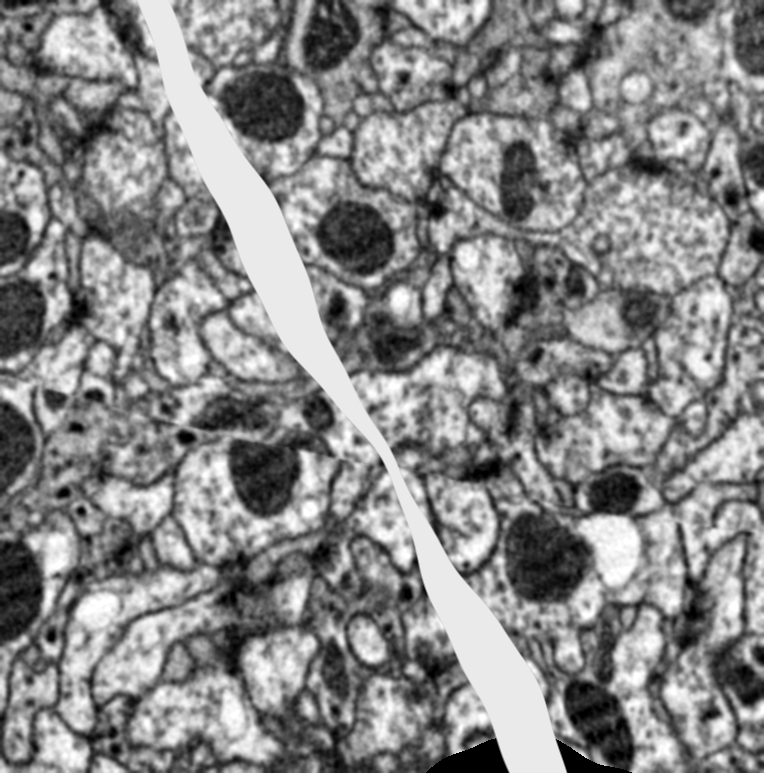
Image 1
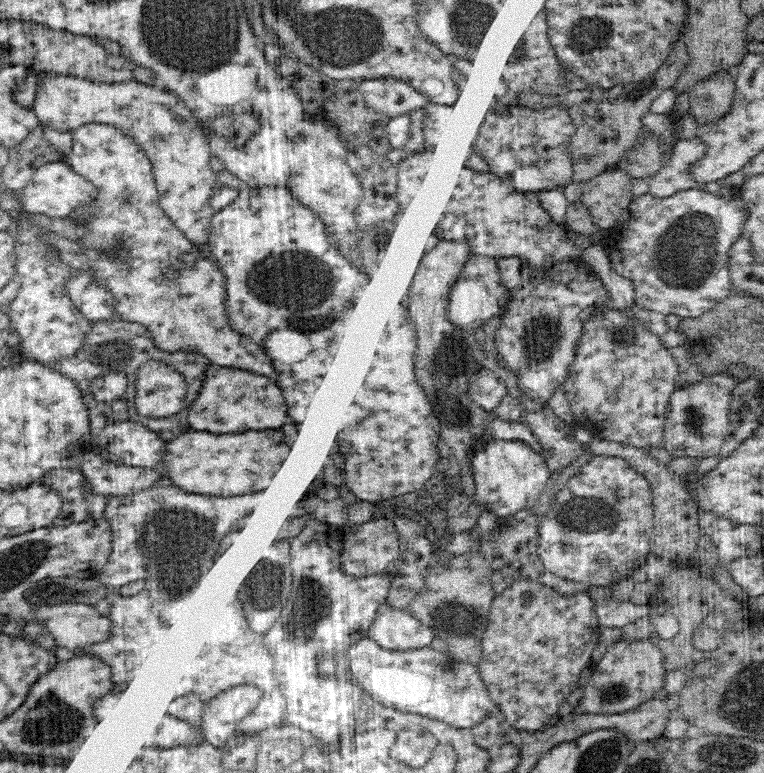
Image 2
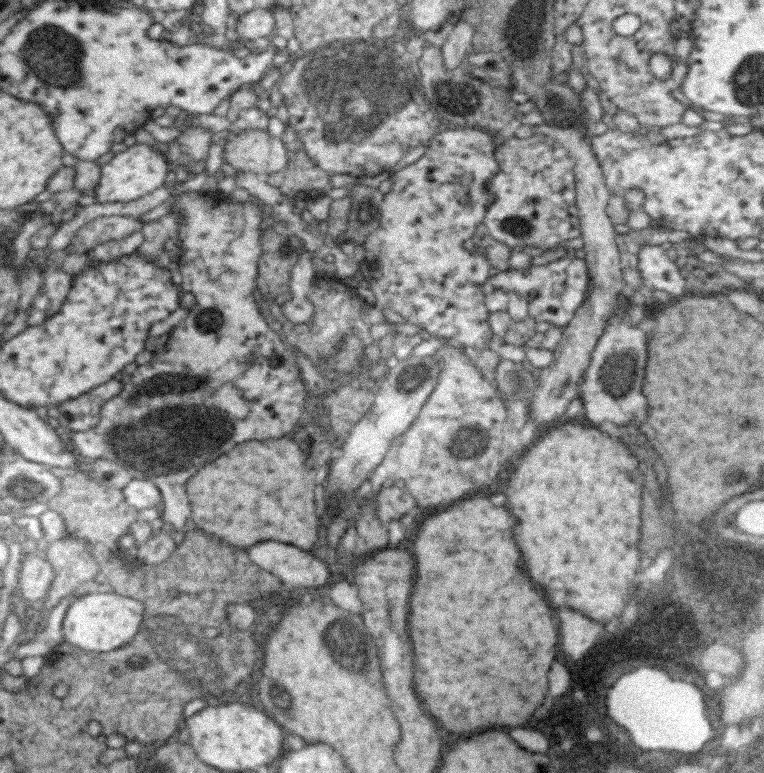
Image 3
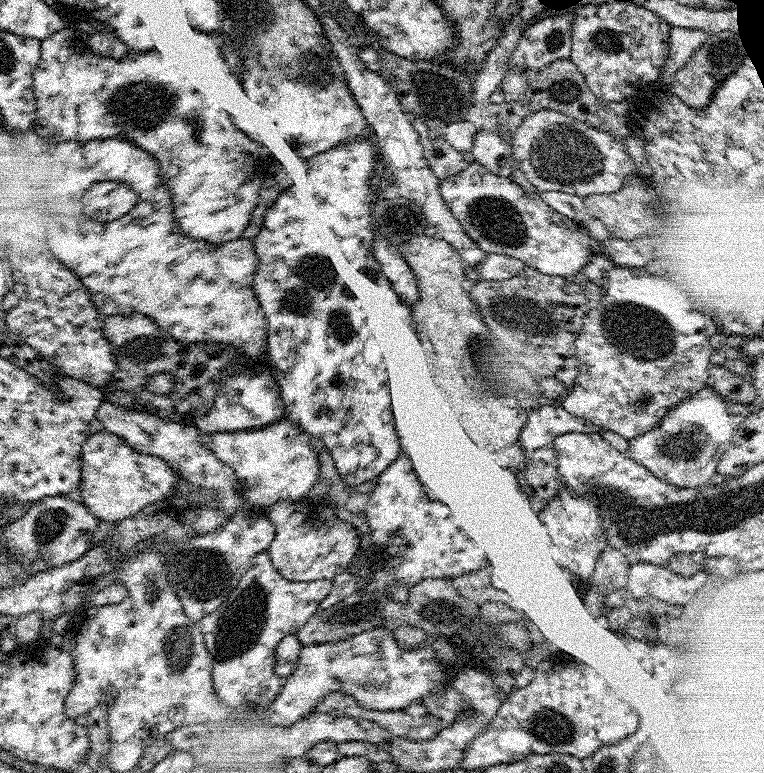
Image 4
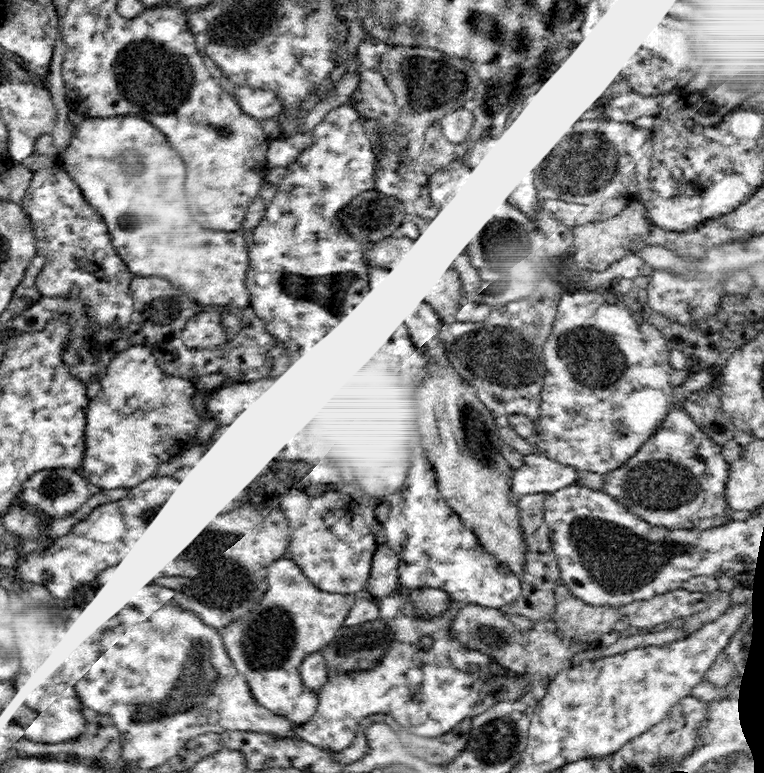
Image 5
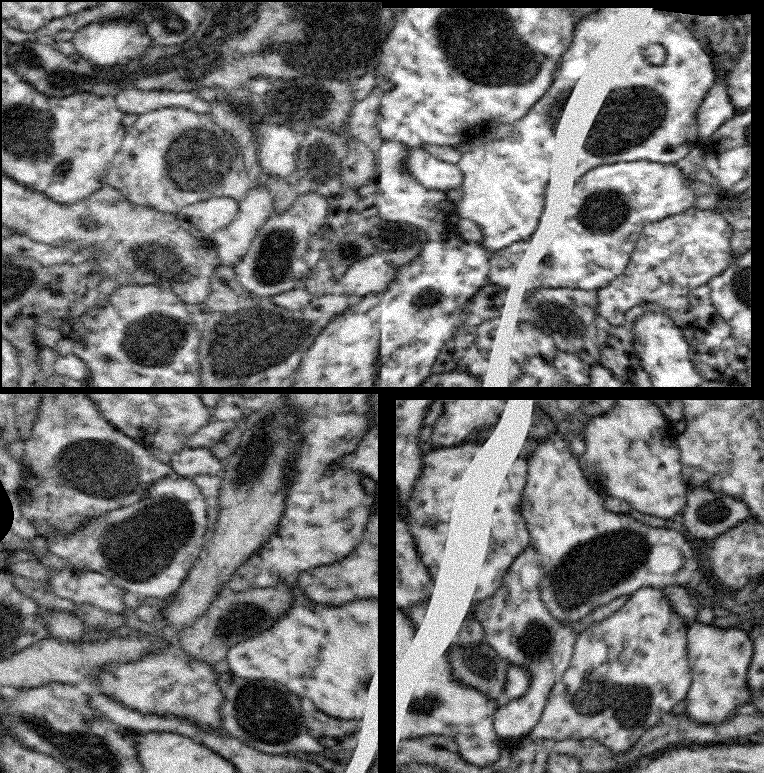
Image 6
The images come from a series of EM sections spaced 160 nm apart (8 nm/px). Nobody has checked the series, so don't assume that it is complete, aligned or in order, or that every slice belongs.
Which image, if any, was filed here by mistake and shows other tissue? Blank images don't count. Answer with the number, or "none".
3

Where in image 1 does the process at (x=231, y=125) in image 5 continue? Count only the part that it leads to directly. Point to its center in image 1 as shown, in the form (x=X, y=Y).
(x=97, y=619)

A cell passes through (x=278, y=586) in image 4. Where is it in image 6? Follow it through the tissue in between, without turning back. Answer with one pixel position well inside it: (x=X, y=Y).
(x=515, y=618)

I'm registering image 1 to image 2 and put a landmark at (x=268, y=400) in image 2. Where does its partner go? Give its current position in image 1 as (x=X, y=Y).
(x=385, y=484)

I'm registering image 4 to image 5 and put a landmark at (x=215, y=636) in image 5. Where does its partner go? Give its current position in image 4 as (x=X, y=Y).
(x=189, y=628)

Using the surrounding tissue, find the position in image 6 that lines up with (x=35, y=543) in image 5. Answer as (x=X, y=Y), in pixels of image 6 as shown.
(x=736, y=571)

